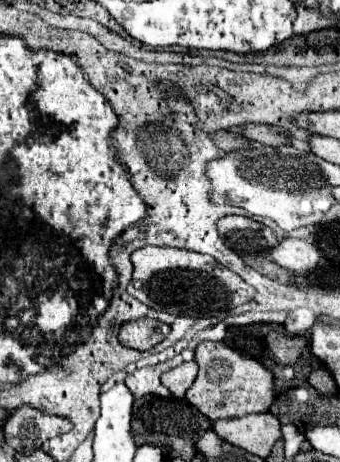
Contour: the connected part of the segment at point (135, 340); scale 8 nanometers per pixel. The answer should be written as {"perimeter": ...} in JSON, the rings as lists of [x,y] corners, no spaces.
{"perimeter":[[[143,317],[143,319],[123,323],[123,327],[119,331],[119,341],[125,347],[145,351],[145,349],[151,349],[153,345],[161,343],[169,335],[169,331],[171,331],[171,327],[167,323]]]}

